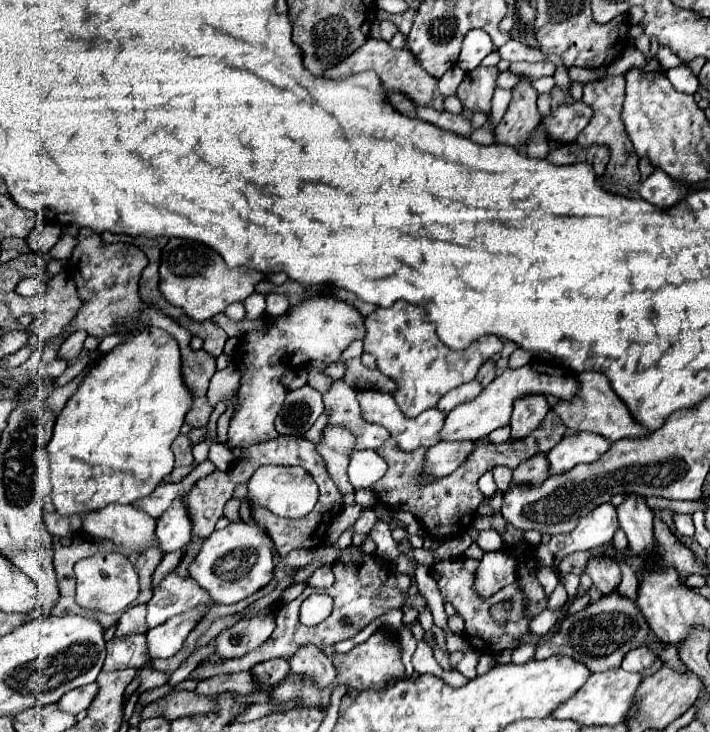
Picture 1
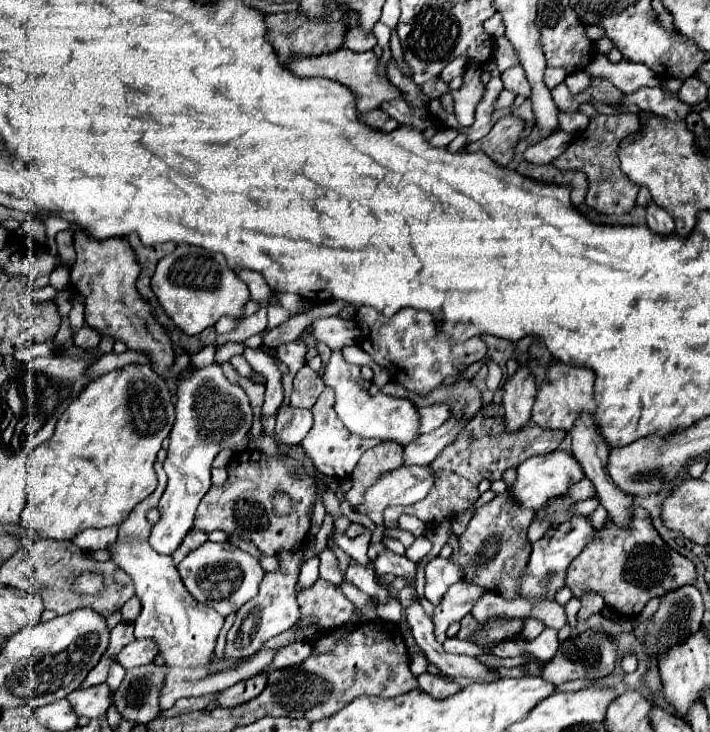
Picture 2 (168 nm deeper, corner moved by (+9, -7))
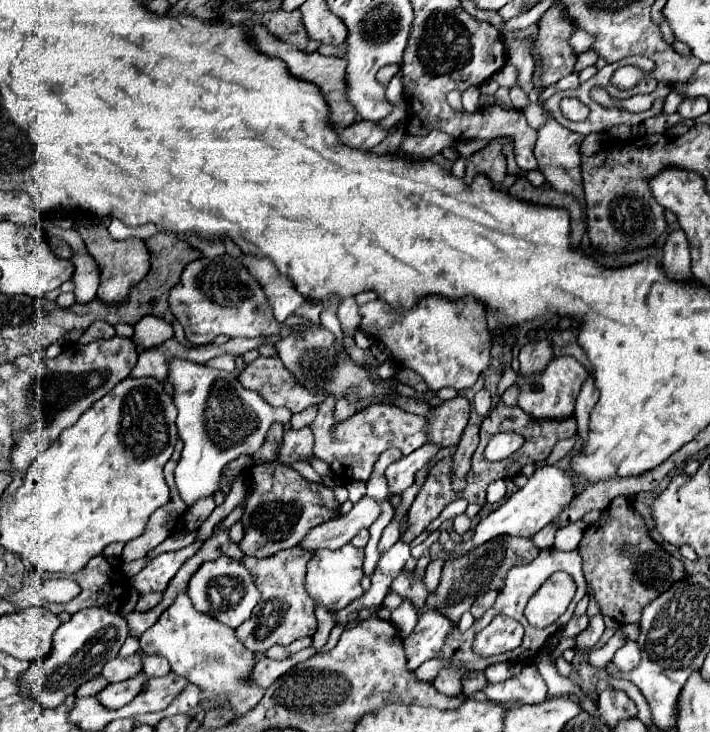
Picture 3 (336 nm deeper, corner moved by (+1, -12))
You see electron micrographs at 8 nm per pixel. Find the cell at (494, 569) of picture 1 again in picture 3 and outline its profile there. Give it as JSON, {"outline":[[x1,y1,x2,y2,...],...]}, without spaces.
{"outline":[[428,610,420,616,418,626,404,638,404,650,408,658,408,670,416,670,422,662,436,658,446,644,448,634,456,624,438,610]]}

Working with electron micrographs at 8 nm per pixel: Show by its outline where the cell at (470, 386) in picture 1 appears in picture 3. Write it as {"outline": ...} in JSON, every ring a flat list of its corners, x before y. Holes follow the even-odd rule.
{"outline":[[326,396,318,404,318,416,310,424,314,430,314,458,324,460,332,472,346,480,362,480,366,482,374,462,378,456,388,448,398,448,402,454,410,454,412,450,420,448,424,442,428,442,428,420,424,416,408,414,392,404,374,404,360,412,356,412,352,418,346,418,342,422,334,420,334,398],[330,430,336,430,336,436,330,434]]}

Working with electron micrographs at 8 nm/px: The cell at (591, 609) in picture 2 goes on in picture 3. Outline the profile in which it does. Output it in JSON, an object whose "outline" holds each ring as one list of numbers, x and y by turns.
{"outline":[[600,614,590,616,588,628,578,634,578,646,576,648,578,650,588,650,590,646,594,646,598,642,598,638,602,636,602,632,604,632,604,620,602,620,602,616]]}

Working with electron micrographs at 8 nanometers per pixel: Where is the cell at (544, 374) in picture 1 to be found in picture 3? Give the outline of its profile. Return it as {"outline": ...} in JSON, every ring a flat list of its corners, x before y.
{"outline":[[428,442,428,444,420,446,418,450,414,450,412,454,402,456,398,462,394,462,386,470,386,480,388,480,390,492,402,494,408,486,412,486,416,472,422,470,424,466,428,466,438,452,440,452,440,446,434,442]]}

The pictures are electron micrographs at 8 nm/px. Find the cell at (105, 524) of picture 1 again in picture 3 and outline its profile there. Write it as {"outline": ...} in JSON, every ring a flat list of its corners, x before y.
{"outline":[[180,592,158,622,144,632,140,638,140,650,148,656,164,656,170,662,172,672,202,688,202,700,228,694,226,704,236,712,236,716,254,708,264,696,264,690,248,686,248,676,256,662,254,654,244,650,232,628,224,628,220,620,198,612,190,602,188,592]]}

